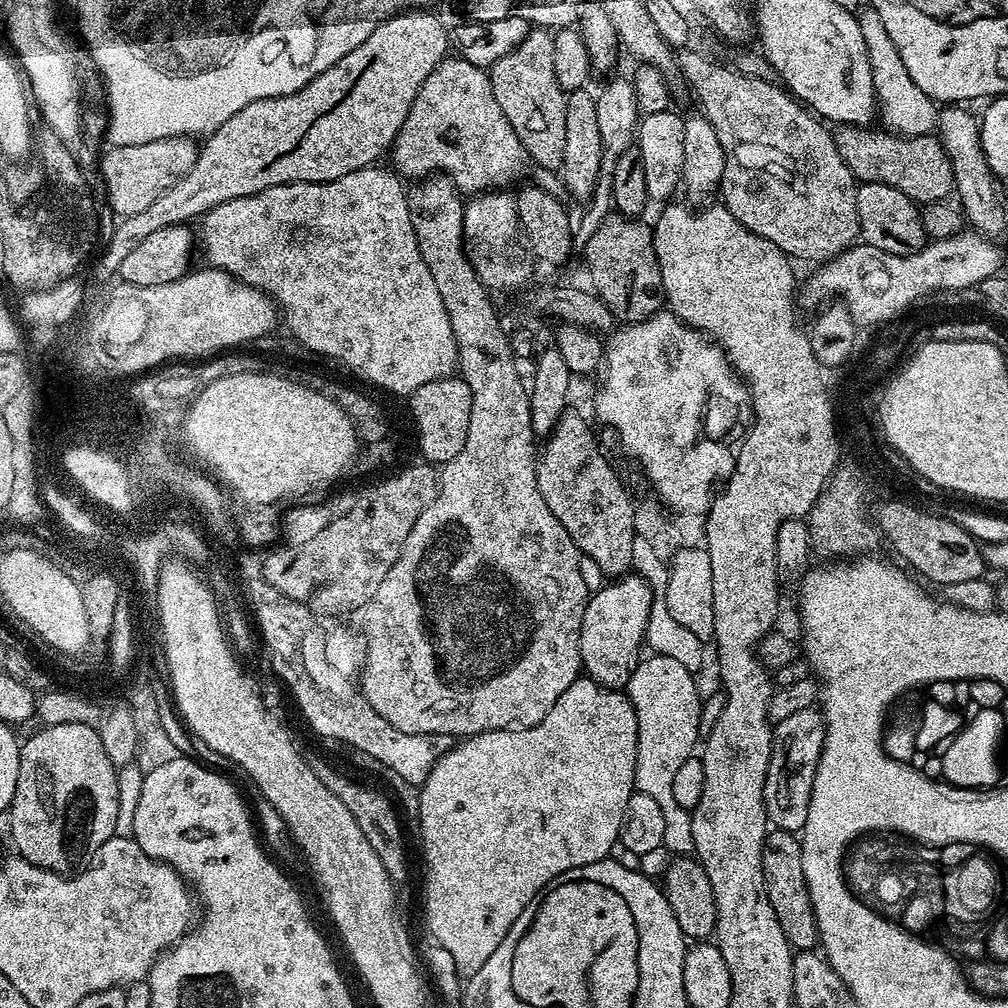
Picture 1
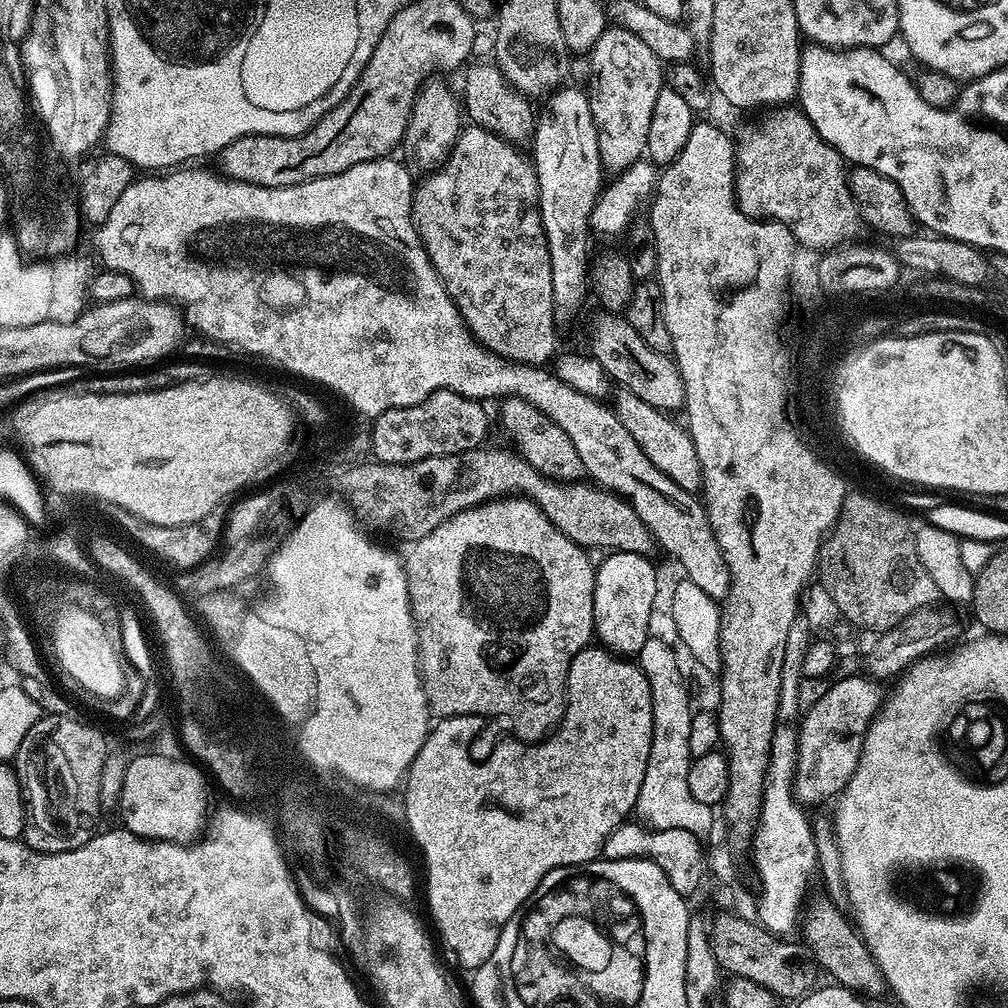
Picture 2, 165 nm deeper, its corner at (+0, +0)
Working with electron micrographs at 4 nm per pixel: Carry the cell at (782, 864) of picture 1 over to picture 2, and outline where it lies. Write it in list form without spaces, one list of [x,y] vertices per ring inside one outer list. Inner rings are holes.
[[[827,894],[819,895],[812,901],[809,899],[802,912],[804,947],[811,952],[812,959],[816,961],[817,965],[823,971],[825,968],[833,976],[829,977],[837,985],[851,989],[856,994],[863,994],[865,997],[885,995],[884,976],[877,970],[876,963],[869,956],[868,949],[864,947],[864,942],[860,939],[860,933],[856,931],[853,921],[845,913],[845,917],[840,913],[841,909]]]

